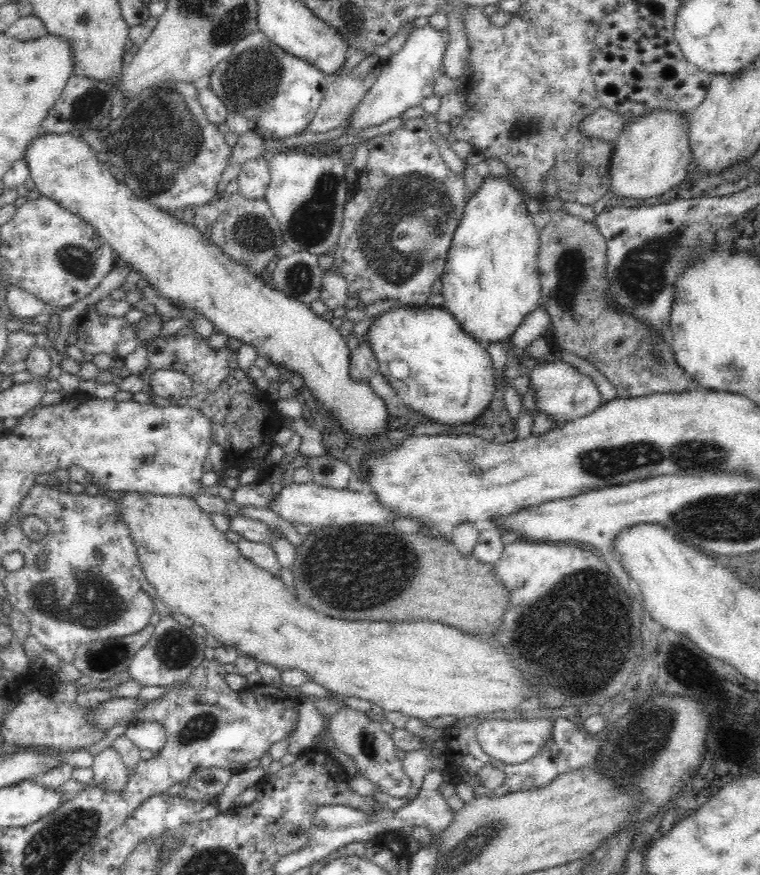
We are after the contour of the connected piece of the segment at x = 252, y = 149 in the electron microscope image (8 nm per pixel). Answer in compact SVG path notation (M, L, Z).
M248 130L238 135L237 142L232 149L229 165L222 172L220 182L216 186L220 192L225 191L225 187L230 180L237 179L237 174L243 164L263 154L263 138L258 136L254 130Z

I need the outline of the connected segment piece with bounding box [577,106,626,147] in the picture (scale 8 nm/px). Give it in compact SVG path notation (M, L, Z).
M604 106L596 108L590 115L584 116L578 122L578 134L586 138L605 140L610 146L614 146L618 136L624 130L626 117L620 114L607 112Z

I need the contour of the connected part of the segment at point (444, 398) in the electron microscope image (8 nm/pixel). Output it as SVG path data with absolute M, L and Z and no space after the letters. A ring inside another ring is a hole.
M429 303L423 305L398 305L373 318L363 342L370 344L378 363L379 373L384 375L397 391L402 404L416 410L435 422L459 426L472 422L482 413L494 394L494 367L484 345L466 332L456 317L448 309ZM393 361L402 361L410 367L410 374L404 380L398 380L390 372Z

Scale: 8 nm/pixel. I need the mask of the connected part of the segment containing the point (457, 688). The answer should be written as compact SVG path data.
M125 492L114 496L116 503L118 503L119 519L128 527L129 535L136 549L143 576L154 586L157 598L160 598L172 613L178 612L178 614L184 614L188 618L192 618L194 624L202 625L207 630L207 634L213 636L224 648L235 649L240 655L250 655L258 662L268 662L268 664L274 665L279 670L298 668L307 674L309 680L320 684L320 686L323 686L326 690L334 694L356 696L362 698L362 700L368 700L375 708L380 707L385 713L401 712L404 716L418 718L418 720L423 721L430 720L430 718L440 718L450 715L458 719L468 718L470 716L477 717L478 715L484 716L490 712L508 712L508 710L517 710L520 708L526 700L530 700L530 696L538 696L538 692L530 686L528 678L514 666L514 662L510 660L510 656L506 656L506 650L504 650L502 646L498 646L496 642L478 640L476 636L472 636L472 634L468 634L468 632L464 632L464 630L458 630L458 628L454 628L454 626L440 624L440 622L428 622L424 620L418 620L418 622L342 620L324 616L317 610L306 606L297 598L293 589L288 589L286 587L284 584L285 578L276 578L273 574L256 566L252 561L242 555L238 545L230 541L224 533L216 529L212 519L210 519L211 514L202 510L192 497L166 497L137 492Z

